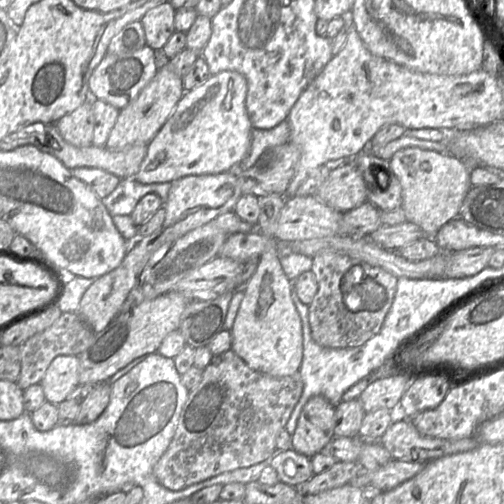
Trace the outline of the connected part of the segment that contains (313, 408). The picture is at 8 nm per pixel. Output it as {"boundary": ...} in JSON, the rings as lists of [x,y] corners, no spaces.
{"boundary":[[[321,395],[310,397],[291,435],[292,449],[306,457],[313,457],[334,437],[334,426],[335,407]]]}

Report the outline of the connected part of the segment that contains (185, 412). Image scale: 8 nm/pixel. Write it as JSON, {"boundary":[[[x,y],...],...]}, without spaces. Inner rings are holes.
{"boundary":[[[231,349],[213,355],[199,385],[189,391],[174,436],[153,468],[155,477],[167,489],[179,491],[219,474],[270,459],[277,452],[276,438],[285,429],[303,388],[299,371],[291,376],[273,377],[254,371]]]}

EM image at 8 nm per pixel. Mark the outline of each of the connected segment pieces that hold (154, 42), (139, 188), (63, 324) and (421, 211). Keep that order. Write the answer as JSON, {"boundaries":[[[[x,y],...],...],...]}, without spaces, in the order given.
{"boundaries":[[[[167,1],[148,10],[140,20],[145,32],[146,45],[156,52],[161,52],[161,49],[176,31],[175,12],[176,9]]],[[[135,178],[121,179],[116,189],[102,202],[111,216],[130,216],[140,199],[149,193],[158,195],[165,207],[170,188],[170,182],[142,184]]],[[[62,313],[51,327],[29,338],[18,347],[21,358],[18,386],[25,390],[34,384],[40,384],[54,358],[57,356],[79,356],[92,344],[94,336],[93,330],[78,313]]],[[[408,147],[397,151],[389,161],[403,190],[406,220],[418,225],[428,238],[434,238],[448,222],[459,217],[463,200],[472,187],[470,168],[447,152]]]]}

